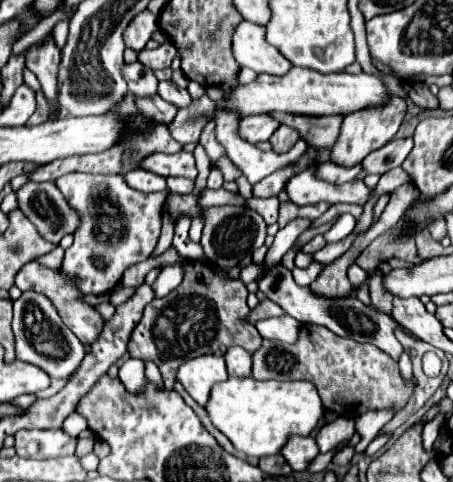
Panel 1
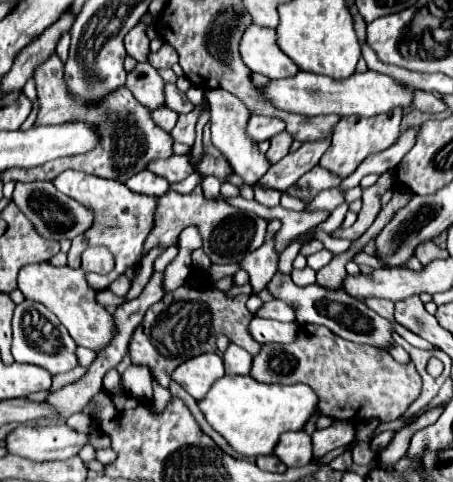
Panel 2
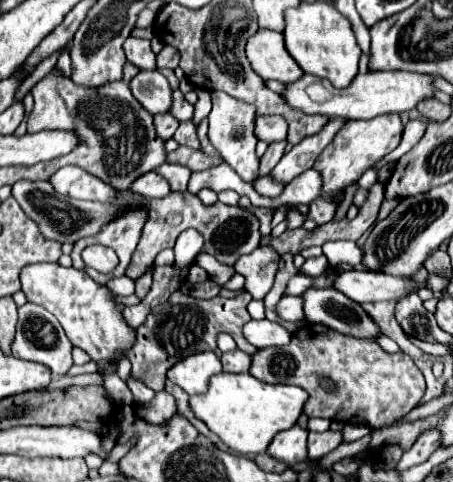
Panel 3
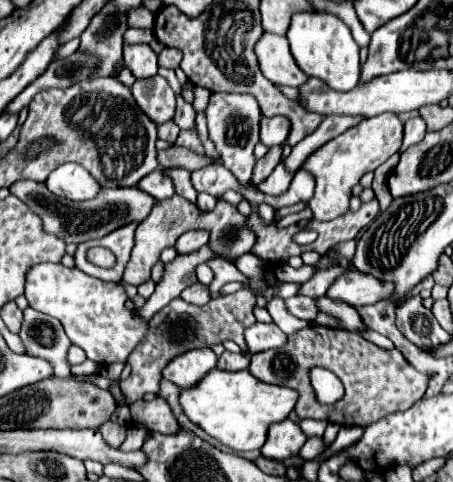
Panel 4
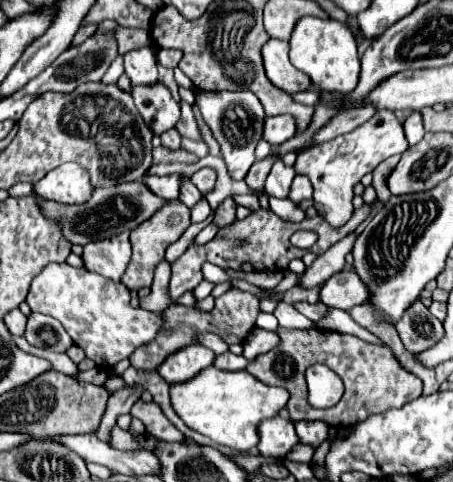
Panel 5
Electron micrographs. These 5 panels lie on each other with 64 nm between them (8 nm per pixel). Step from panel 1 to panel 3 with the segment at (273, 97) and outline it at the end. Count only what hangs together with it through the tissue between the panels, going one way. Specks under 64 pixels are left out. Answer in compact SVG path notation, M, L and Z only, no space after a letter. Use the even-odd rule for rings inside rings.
M366 72L366 74L358 74L348 88L338 90L324 78L304 74L298 82L286 86L284 98L292 108L302 110L304 114L324 114L324 116L344 116L350 120L368 120L378 114L390 114L390 112L400 114L400 112L416 108L416 104L422 100L434 98L434 94L436 94L436 88L432 86L434 78L436 76L416 74L416 72ZM316 82L322 84L330 92L330 96L324 102L312 100L306 92L306 88Z

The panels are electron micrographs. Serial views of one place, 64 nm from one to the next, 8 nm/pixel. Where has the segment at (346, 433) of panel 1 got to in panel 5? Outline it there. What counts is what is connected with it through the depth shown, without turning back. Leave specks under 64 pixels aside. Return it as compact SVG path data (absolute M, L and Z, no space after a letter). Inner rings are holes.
M296 444L290 452L288 452L288 460L292 460L292 462L310 462L312 460L312 456L314 456L314 448L312 446L300 446L300 444Z

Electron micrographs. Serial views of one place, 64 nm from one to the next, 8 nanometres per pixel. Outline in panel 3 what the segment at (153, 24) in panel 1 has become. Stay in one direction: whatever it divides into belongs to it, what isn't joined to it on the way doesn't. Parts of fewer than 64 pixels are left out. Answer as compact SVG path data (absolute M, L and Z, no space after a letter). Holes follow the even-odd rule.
M126 38L124 42L126 60L132 62L138 70L156 70L156 54L150 48L148 40L142 38Z

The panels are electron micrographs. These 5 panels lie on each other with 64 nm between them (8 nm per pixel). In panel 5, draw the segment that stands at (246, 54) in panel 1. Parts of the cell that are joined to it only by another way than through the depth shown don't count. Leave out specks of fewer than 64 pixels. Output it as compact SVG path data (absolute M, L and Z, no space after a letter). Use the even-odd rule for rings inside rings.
M272 38L264 46L264 68L266 68L268 80L274 86L278 86L280 90L284 90L286 94L304 92L312 84L310 78L304 76L304 72L300 72L298 68L294 68L290 64L290 60L288 60L288 42L284 42L284 40Z

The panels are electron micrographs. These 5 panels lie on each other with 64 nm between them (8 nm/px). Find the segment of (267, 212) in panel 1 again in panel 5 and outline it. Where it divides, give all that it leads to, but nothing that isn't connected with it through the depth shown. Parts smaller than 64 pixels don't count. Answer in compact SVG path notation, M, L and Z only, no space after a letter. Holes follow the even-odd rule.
M276 160L266 180L266 194L274 198L288 198L294 176L296 176L294 168L286 166L282 160Z

